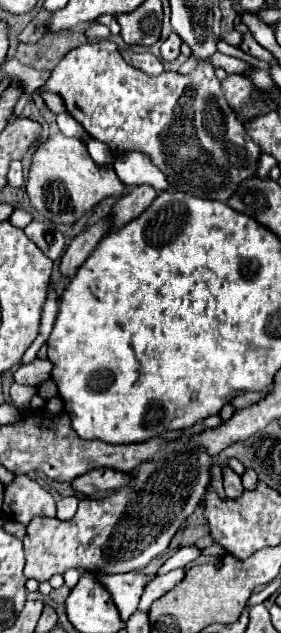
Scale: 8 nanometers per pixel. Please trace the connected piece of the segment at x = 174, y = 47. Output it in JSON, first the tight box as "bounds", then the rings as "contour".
{"bounds":[160,34,182,62],"contour":[[[170,34],[170,36],[168,36],[168,40],[166,40],[166,42],[162,42],[162,46],[160,46],[162,58],[164,58],[164,60],[168,60],[168,62],[176,60],[176,56],[180,54],[180,46],[182,46],[182,40],[180,40],[176,34]]]}

